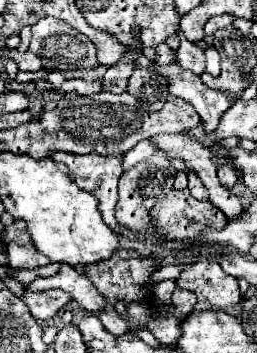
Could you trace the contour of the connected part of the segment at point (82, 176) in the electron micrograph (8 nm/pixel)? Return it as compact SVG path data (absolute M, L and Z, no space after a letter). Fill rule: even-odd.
M55 152L49 156L51 160L59 160L69 168L69 176L77 182L79 188L91 192L103 214L103 220L119 234L119 226L115 220L115 204L117 204L117 182L123 174L121 158L99 156L99 154L61 154Z

